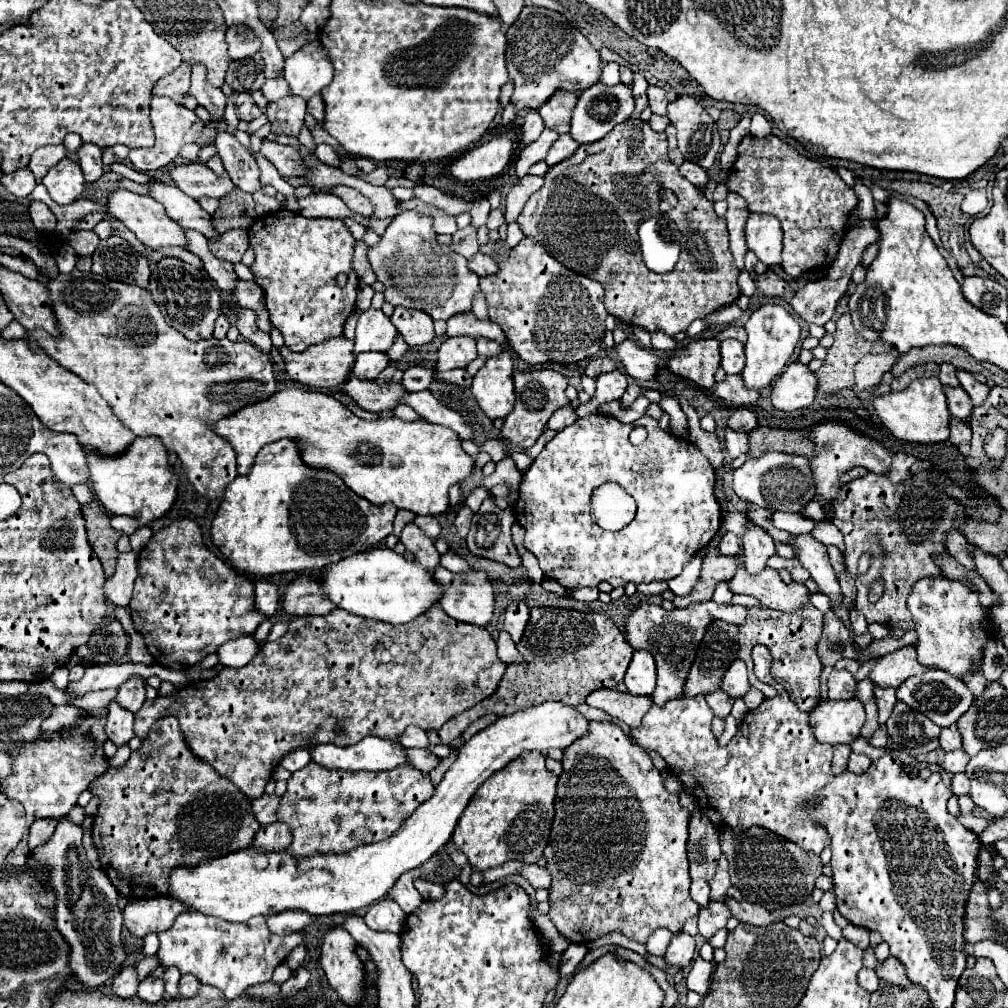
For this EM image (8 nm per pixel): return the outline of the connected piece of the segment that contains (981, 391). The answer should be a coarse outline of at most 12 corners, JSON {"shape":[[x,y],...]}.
{"shape":[[958,372],[960,386],[980,406],[990,386],[978,382],[970,372]]}

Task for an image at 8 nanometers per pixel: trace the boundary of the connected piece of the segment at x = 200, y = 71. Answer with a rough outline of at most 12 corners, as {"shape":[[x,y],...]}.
{"shape":[[192,66],[192,96],[210,114],[224,114],[224,92]]}

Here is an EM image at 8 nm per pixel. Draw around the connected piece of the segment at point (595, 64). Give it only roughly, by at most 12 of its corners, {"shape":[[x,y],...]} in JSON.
{"shape":[[524,6],[506,36],[516,112],[586,90],[598,50],[562,14]]}

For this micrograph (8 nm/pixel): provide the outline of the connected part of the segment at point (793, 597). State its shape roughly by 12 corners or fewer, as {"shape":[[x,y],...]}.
{"shape":[[776,570],[730,580],[734,594],[750,594],[762,606],[798,612],[810,602],[804,584],[784,584]]}

